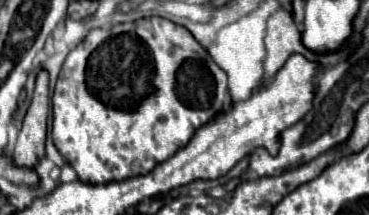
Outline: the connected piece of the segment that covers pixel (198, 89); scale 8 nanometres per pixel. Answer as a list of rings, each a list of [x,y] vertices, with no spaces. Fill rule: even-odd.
[[[146,17],[146,19],[138,19],[132,23],[118,23],[106,29],[92,29],[84,41],[68,53],[60,77],[56,81],[56,89],[52,95],[52,139],[56,149],[60,151],[60,155],[64,157],[64,161],[68,161],[78,179],[86,185],[102,185],[108,181],[124,181],[130,177],[138,177],[138,175],[146,175],[150,173],[158,163],[166,161],[168,157],[172,157],[180,147],[184,147],[192,135],[196,133],[198,127],[202,127],[206,121],[210,121],[216,113],[222,113],[226,109],[230,109],[232,99],[226,87],[226,73],[214,63],[214,59],[210,57],[210,53],[192,37],[192,33],[186,27],[180,27],[168,19],[162,17]]]

